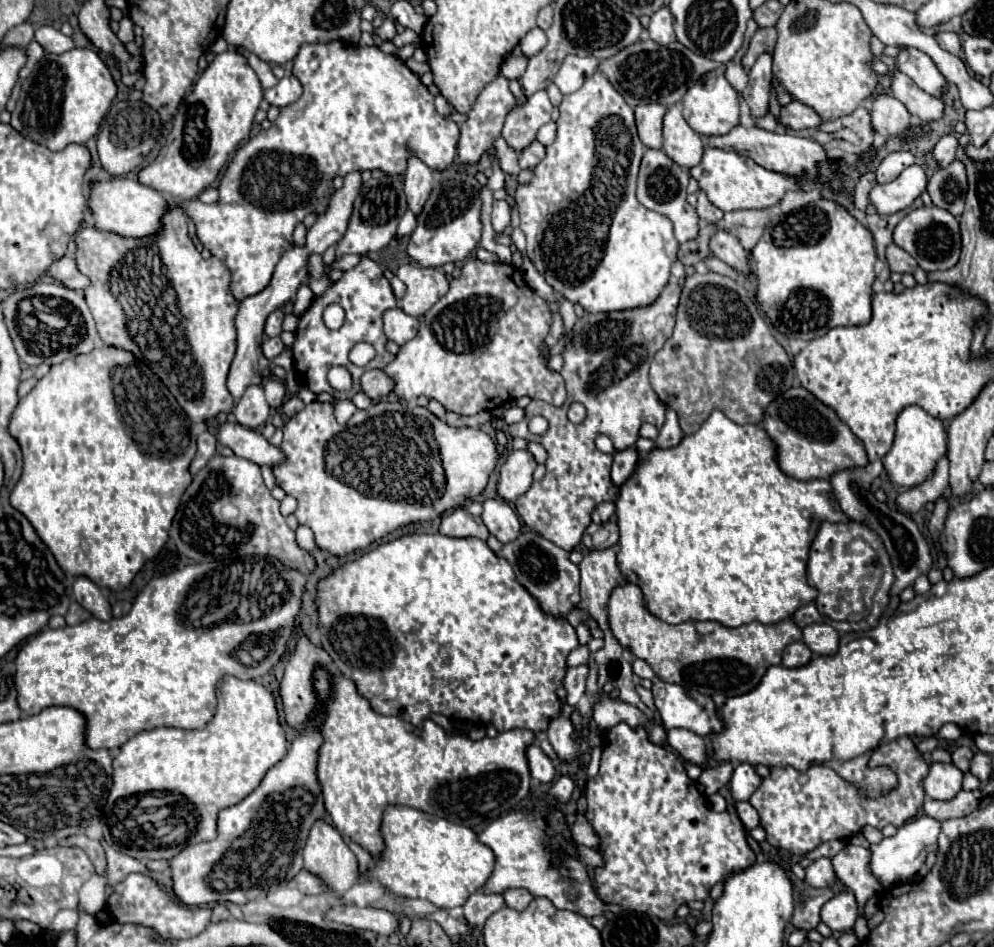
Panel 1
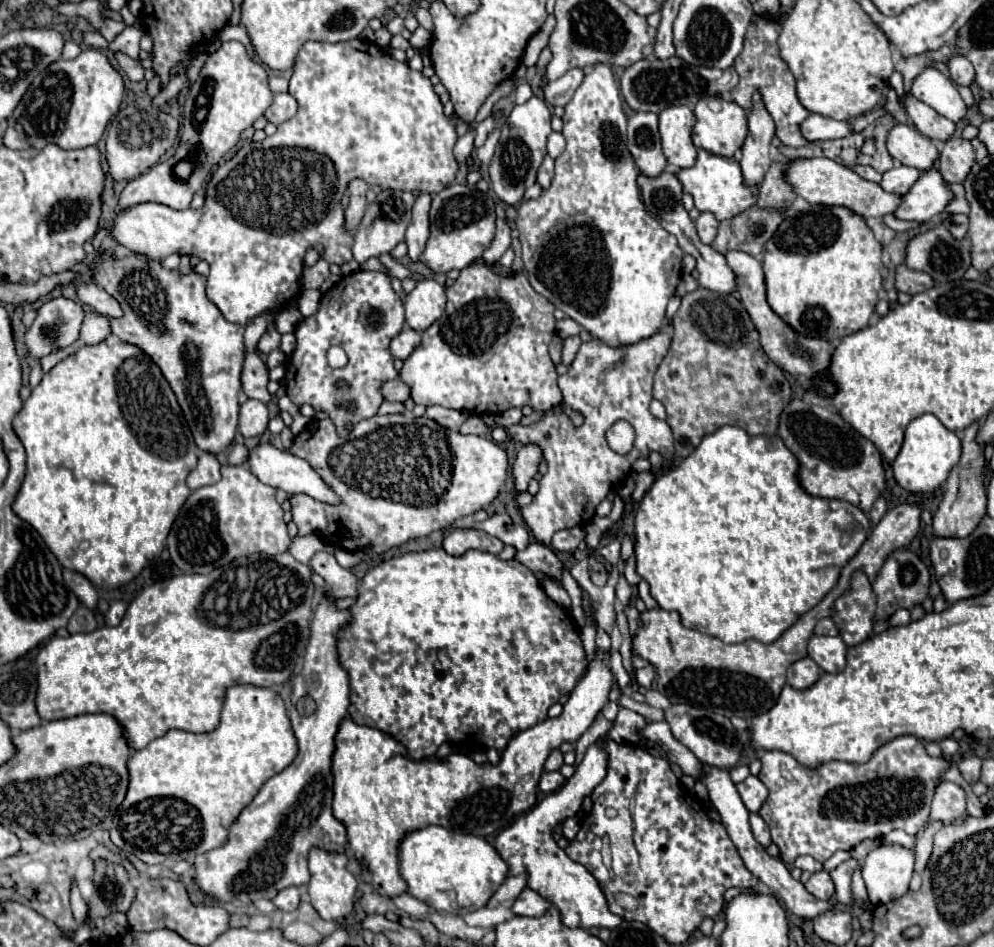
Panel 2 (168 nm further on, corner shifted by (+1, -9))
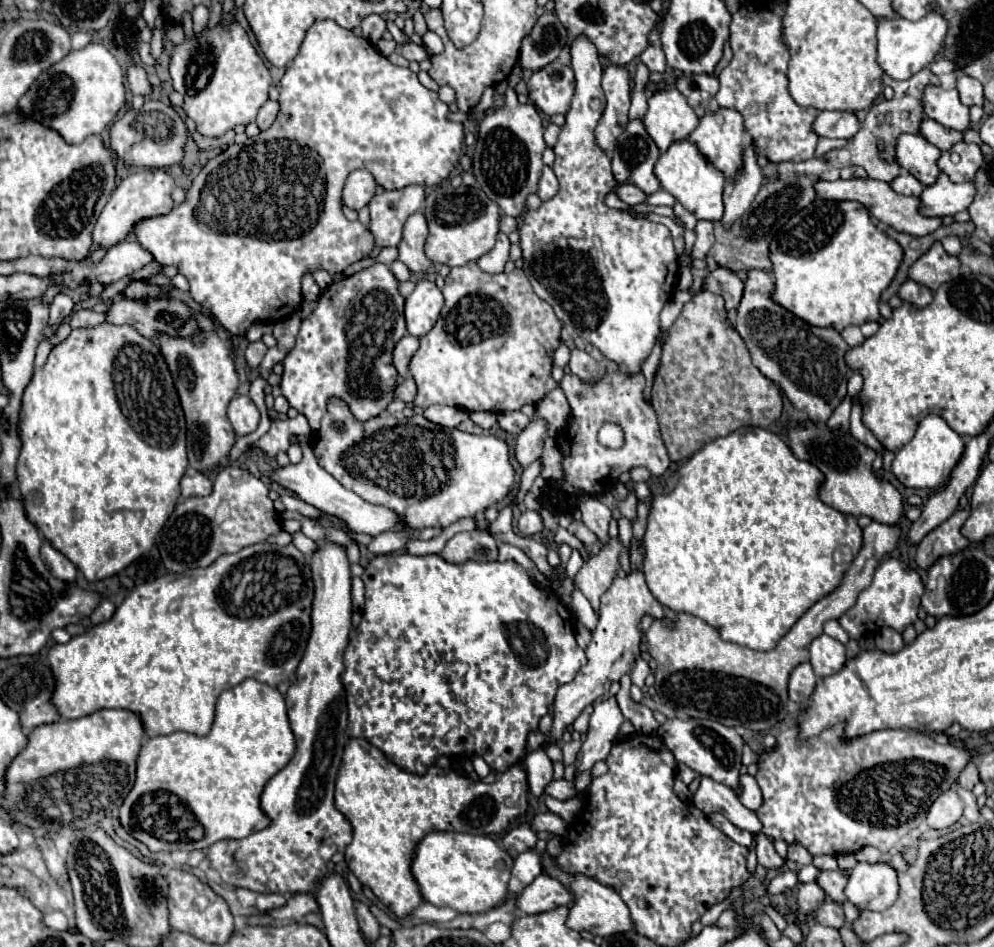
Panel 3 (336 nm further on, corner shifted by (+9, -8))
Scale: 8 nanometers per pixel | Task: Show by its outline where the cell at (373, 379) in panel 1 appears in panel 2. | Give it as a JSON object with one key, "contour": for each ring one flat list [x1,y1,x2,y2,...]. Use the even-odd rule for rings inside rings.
{"contour":[[391,379,381,385,381,395,385,395,387,401,407,401,409,399,409,387,401,379]]}

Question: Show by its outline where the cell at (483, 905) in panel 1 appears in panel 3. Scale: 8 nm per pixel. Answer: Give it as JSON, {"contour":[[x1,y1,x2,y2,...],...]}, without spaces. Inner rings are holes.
{"contour":[[539,840,531,850,519,854,515,858,515,866,513,866,513,874,511,874,511,882,509,882,509,892,511,894,519,894,525,886,529,886,541,872,543,872,543,856,547,854,547,842]]}

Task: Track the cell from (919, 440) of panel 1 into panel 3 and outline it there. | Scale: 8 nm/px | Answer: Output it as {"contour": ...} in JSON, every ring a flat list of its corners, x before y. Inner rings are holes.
{"contour":[[931,414,919,422,915,436,895,454,893,474,907,488,937,488,939,484,943,484,945,474,949,480,953,466,957,466,957,462,961,460,963,450,963,438,945,422,945,418]]}

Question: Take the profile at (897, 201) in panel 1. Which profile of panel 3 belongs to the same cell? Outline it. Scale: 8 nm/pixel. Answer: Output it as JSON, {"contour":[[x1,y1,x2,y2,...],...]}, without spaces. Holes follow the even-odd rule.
{"contour":[[941,174,933,186,921,194,921,214,925,216,955,216,971,206,975,198,973,182,955,184,947,174]]}

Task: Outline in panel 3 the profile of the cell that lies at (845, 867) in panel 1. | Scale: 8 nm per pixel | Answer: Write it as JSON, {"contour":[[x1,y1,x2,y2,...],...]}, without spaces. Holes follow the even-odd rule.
{"contour":[[821,872,819,878,817,878,817,884,823,888,823,892,825,892,831,900,835,900,835,902,839,902,839,904,843,904,843,902,847,900,845,894,843,894,845,882,847,882,847,878,845,878,841,872]]}

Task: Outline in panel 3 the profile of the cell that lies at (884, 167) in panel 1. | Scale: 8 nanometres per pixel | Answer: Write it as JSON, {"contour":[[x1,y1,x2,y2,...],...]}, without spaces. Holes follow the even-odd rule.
{"contour":[[901,174,891,182,891,188,903,196,921,196,923,184,911,174]]}

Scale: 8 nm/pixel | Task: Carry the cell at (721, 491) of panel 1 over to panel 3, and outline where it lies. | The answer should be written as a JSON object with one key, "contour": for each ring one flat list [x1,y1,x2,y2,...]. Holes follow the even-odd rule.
{"contour":[[741,428,737,432,731,432,729,436,717,438,713,442,709,442,707,446,703,446,699,452,695,452,663,486,661,492,657,492,651,502,651,514,649,514,649,522,647,522,647,532,643,536,643,572,647,578,647,586,651,590,651,594,669,610,673,612,685,612,691,616,697,616,701,620,705,620,707,624,715,626,721,634,723,640,747,646,751,650,773,650,777,646,777,642,791,630,791,626,805,614,805,610,809,610,815,602,819,602,823,596,831,594,843,580,845,570,851,566,853,558,859,554,861,546,863,546,863,532,857,524,855,516,843,514,831,506,827,506,821,498,819,498,819,488,823,484,825,476,823,472,805,460,799,460,793,456,793,452,789,450,789,446,773,432,763,430,763,428]]}

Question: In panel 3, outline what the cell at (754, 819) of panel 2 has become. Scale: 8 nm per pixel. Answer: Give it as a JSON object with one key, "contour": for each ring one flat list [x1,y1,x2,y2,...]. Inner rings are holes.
{"contour":[[757,834,755,840,757,840,757,858,759,858,759,864,763,868,767,868,767,870,769,868,779,870,783,866,783,858,775,852,773,842,765,834]]}

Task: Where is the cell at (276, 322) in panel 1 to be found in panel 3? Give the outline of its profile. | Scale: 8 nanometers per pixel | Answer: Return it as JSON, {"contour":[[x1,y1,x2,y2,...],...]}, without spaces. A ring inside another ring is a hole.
{"contour":[[261,340,251,342,251,344,247,346,247,350,245,350,245,360,247,360,247,364,249,364,251,368,259,368,265,352,267,352,267,346,265,346]]}

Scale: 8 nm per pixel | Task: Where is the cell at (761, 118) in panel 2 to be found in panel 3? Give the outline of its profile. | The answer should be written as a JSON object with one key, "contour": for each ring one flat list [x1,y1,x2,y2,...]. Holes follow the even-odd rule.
{"contour":[[753,144,745,150,743,154,743,170,739,176,729,180,723,190,723,204,725,204,725,214,719,220,725,228,733,226,737,218,751,206,753,198,757,196,759,188,763,184,761,168,757,166,757,154,753,150]]}

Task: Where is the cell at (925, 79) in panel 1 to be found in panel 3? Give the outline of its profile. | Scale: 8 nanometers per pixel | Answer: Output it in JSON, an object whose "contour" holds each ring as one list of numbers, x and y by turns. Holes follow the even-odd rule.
{"contour":[[927,86,923,94,925,116,933,118,937,124,965,132,969,128,969,108,959,100,957,90,943,90,941,86]]}

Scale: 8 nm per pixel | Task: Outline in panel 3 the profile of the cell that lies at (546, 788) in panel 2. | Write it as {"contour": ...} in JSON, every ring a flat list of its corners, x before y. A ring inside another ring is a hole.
{"contour":[[553,780,545,788,545,792,557,800,571,800,577,796,577,790,573,790,573,782,567,782,567,780]]}

